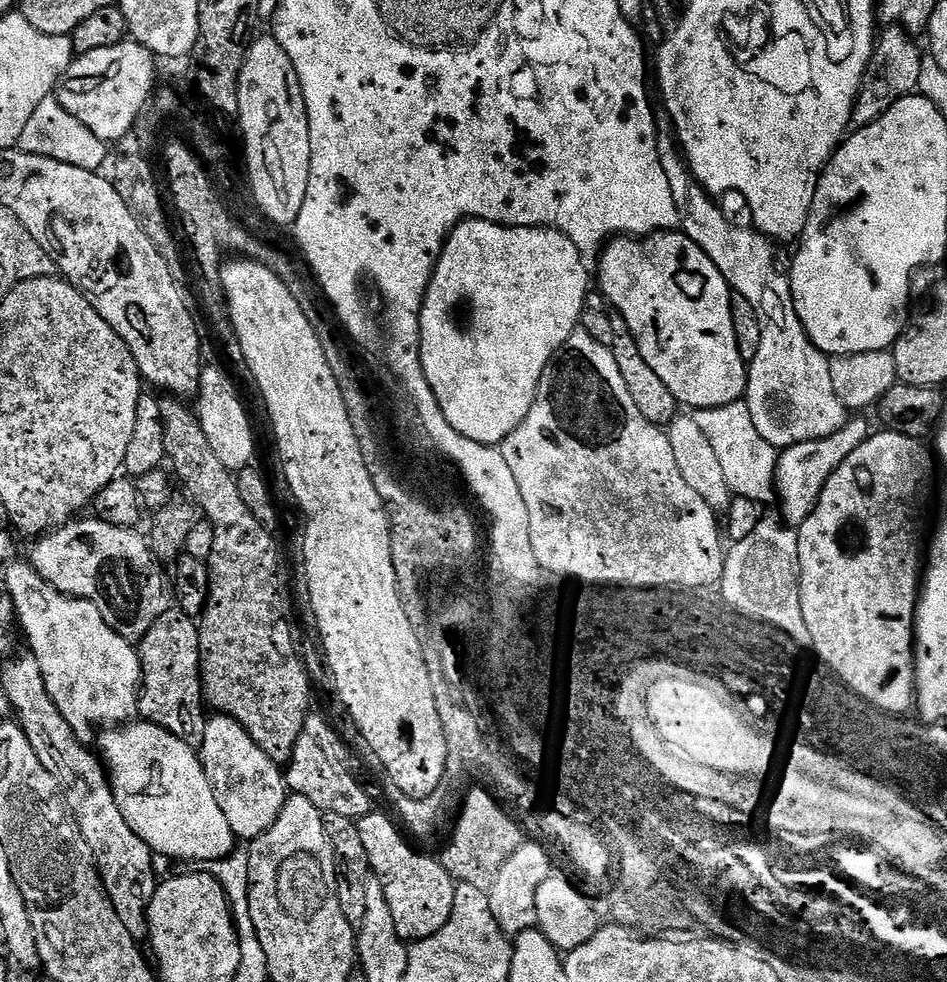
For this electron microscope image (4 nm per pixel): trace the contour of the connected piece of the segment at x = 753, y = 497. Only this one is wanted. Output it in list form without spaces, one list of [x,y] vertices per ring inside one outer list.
[[[736,401],[726,407],[703,409],[696,416],[700,430],[714,450],[724,481],[731,493],[743,501],[772,502],[775,499],[777,451],[769,447],[754,429],[745,401]]]

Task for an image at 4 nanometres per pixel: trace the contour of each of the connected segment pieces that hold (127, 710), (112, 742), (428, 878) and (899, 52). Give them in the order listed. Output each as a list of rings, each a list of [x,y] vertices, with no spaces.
[[[13,562],[7,565],[6,572],[8,572],[8,581],[6,581],[6,587],[10,598],[12,599],[13,606],[16,607],[16,618],[18,621],[19,631],[24,631],[24,636],[28,639],[31,655],[36,657],[38,666],[42,672],[42,678],[44,679],[46,690],[52,702],[57,710],[60,711],[62,718],[66,720],[68,725],[72,728],[72,731],[76,733],[77,737],[85,738],[92,732],[92,727],[95,724],[108,724],[104,726],[124,726],[129,723],[137,715],[138,712],[138,697],[140,694],[141,678],[140,678],[140,657],[137,649],[133,647],[129,641],[124,640],[114,630],[110,630],[110,626],[104,624],[102,614],[98,614],[98,610],[90,602],[85,600],[77,600],[75,598],[69,598],[63,594],[53,595],[51,591],[45,590],[46,585],[40,576],[37,575],[36,571],[31,568],[29,563]]]
[[[132,722],[125,728],[108,730],[100,740],[100,752],[106,777],[111,785],[112,794],[122,812],[122,818],[157,857],[169,856],[172,860],[189,860],[192,866],[223,862],[233,855],[238,839],[231,832],[226,817],[218,808],[214,793],[206,780],[200,757],[189,745],[174,738],[156,724]]]
[[[373,810],[368,816],[364,816],[358,821],[360,829],[360,837],[362,838],[362,846],[365,847],[365,854],[368,856],[369,869],[380,879],[380,888],[384,891],[384,900],[386,903],[386,911],[394,916],[394,930],[405,942],[415,942],[417,940],[425,940],[434,934],[438,934],[438,930],[442,930],[442,926],[446,926],[446,922],[450,918],[450,910],[454,910],[454,898],[458,884],[452,880],[447,874],[439,859],[431,860],[428,856],[419,856],[416,852],[411,852],[404,845],[404,840],[400,837],[400,832],[380,813],[380,810]]]
[[[890,26],[884,32],[875,41],[875,52],[867,70],[864,71],[864,81],[852,111],[852,124],[857,129],[872,124],[879,116],[886,114],[890,106],[894,106],[902,98],[913,95],[918,89],[922,52],[912,45],[913,39],[903,29]]]

